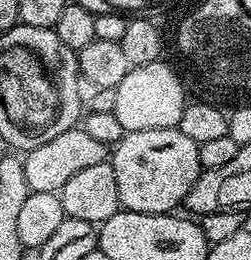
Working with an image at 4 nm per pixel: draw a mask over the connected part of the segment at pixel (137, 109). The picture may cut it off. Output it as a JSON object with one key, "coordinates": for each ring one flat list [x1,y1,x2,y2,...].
{"coordinates":[[161,59,149,65,129,68,126,79,116,85,113,115,122,123,125,131,150,131,151,129,175,129,182,119,186,104,184,85,180,77]]}

